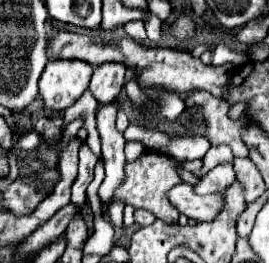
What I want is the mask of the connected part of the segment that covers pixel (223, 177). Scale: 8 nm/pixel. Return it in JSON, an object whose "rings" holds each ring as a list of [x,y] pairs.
{"rings":[[[221,163],[213,167],[197,185],[197,193],[215,193],[215,191],[225,191],[229,185],[235,183],[235,171],[231,163]]]}

